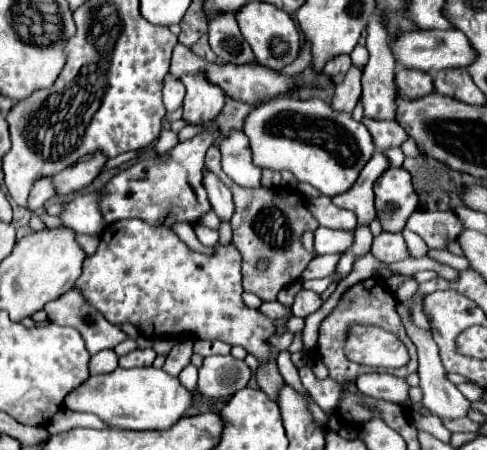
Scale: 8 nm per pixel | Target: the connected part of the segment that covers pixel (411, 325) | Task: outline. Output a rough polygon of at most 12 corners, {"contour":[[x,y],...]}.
{"contour":[[398,303],[418,347],[422,403],[440,419],[464,417],[470,401],[448,381],[430,329]]}

